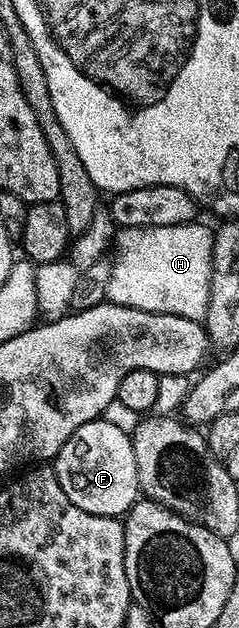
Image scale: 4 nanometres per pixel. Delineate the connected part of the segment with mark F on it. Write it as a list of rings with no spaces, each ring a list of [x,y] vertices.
[[[102,417],[81,425],[81,429],[65,441],[53,460],[53,470],[55,480],[65,489],[65,497],[69,497],[77,509],[85,509],[85,513],[123,517],[141,495],[130,434],[117,429],[117,425],[109,425]]]

